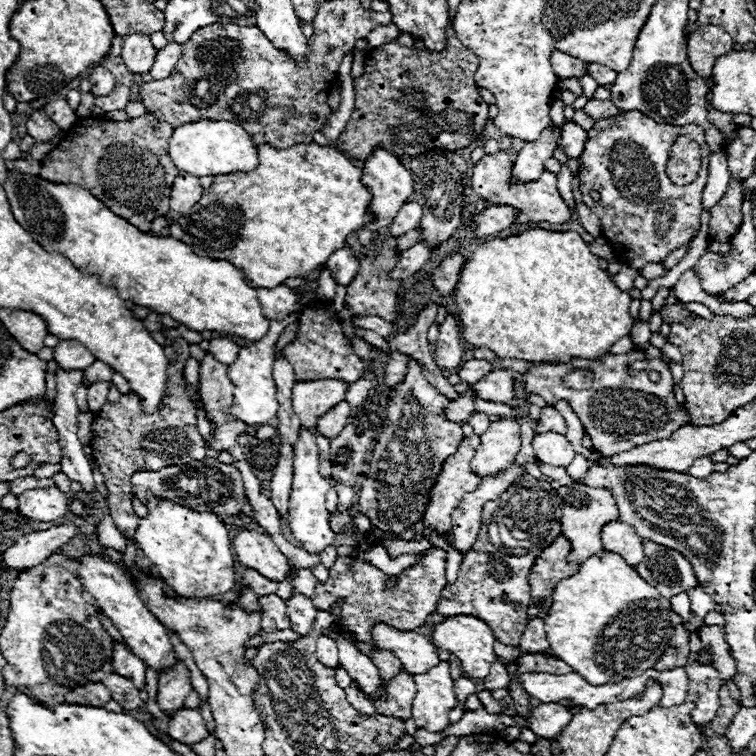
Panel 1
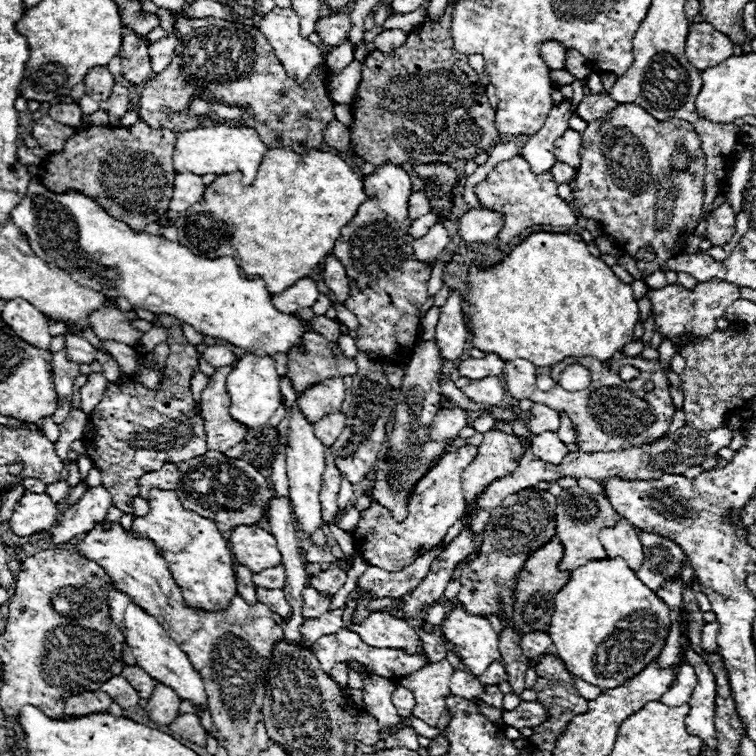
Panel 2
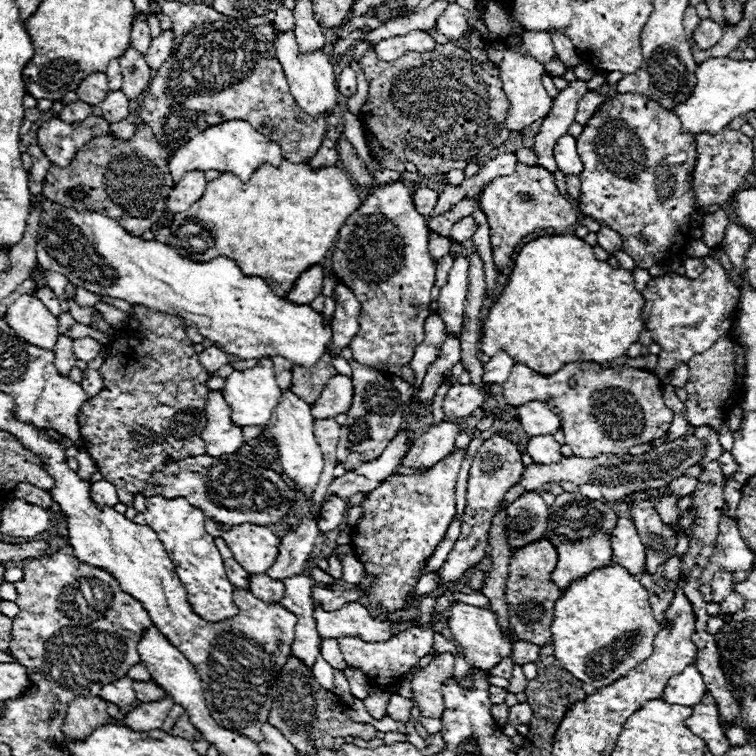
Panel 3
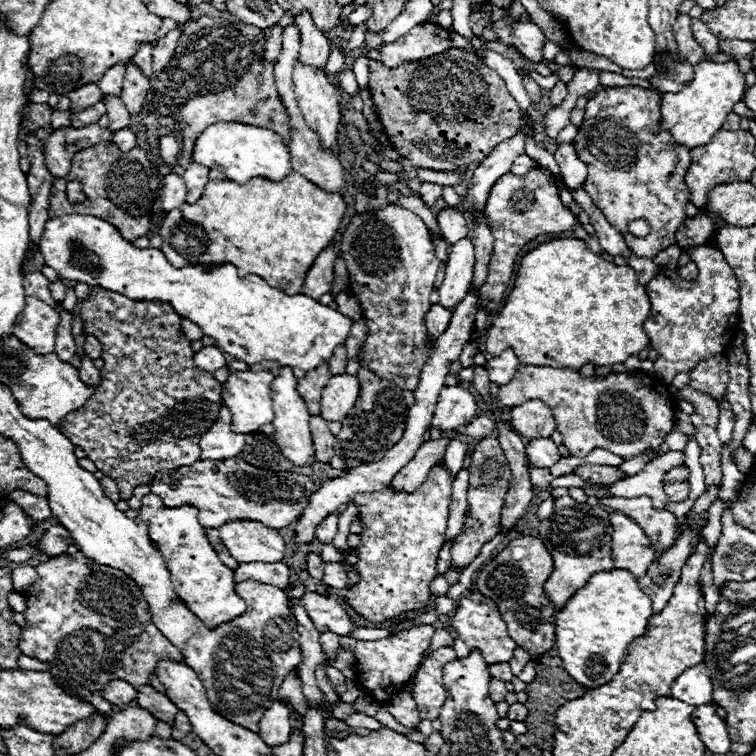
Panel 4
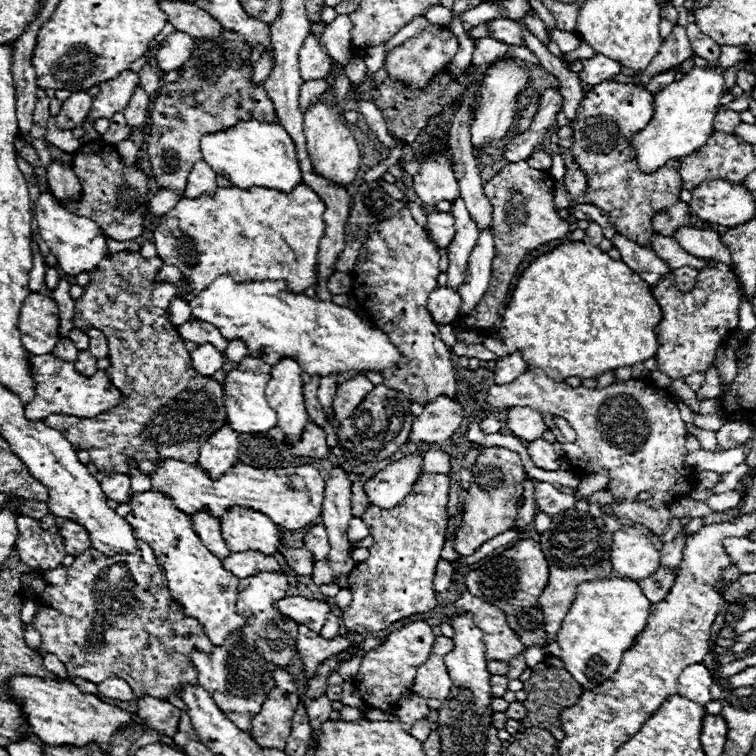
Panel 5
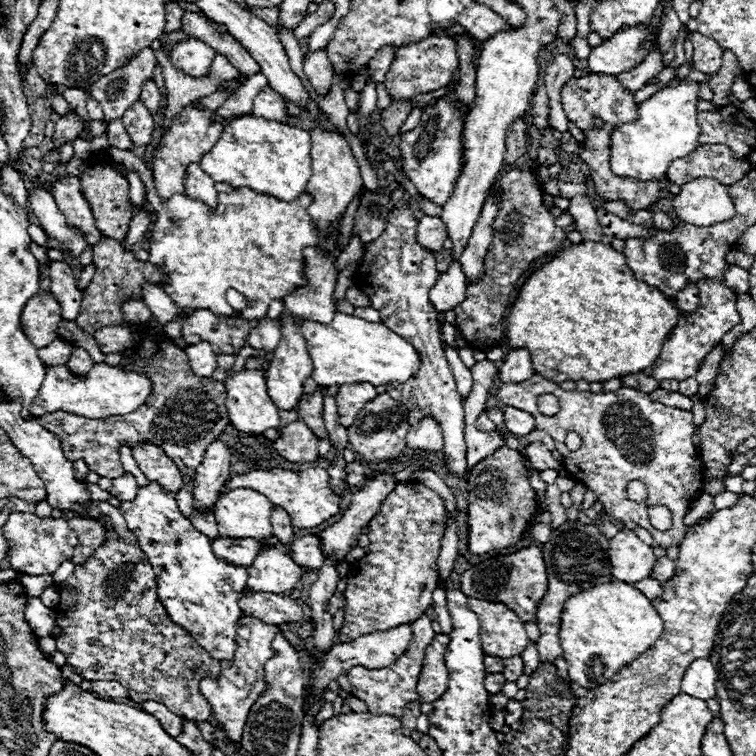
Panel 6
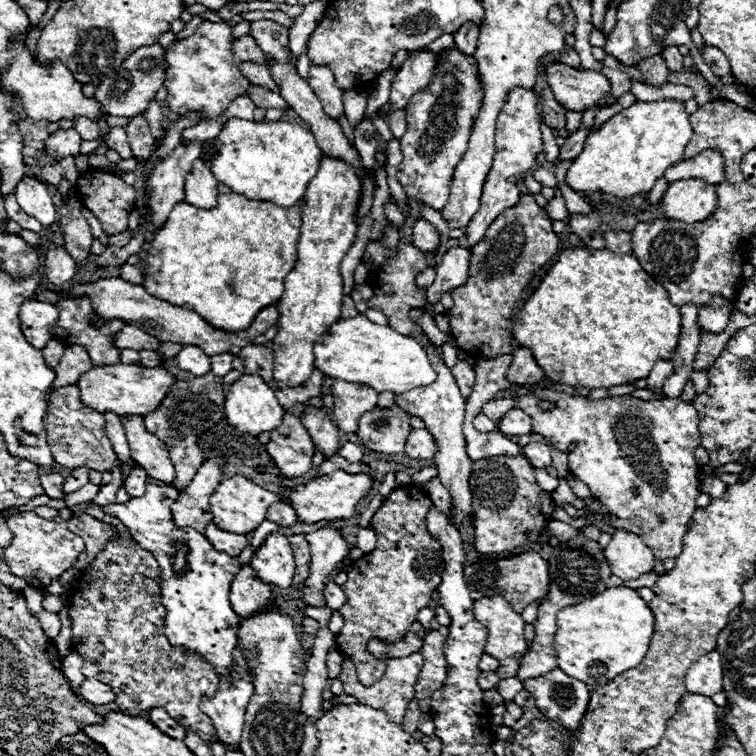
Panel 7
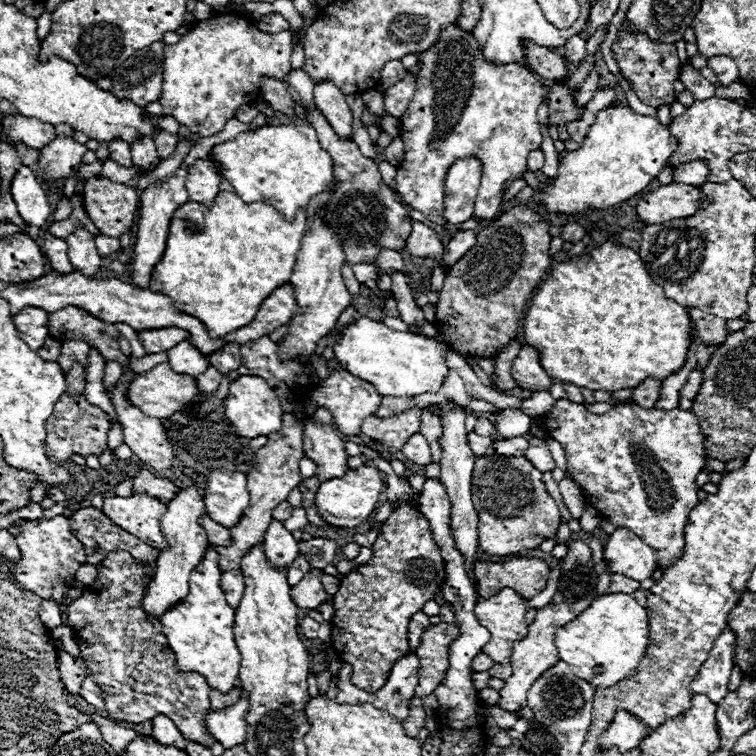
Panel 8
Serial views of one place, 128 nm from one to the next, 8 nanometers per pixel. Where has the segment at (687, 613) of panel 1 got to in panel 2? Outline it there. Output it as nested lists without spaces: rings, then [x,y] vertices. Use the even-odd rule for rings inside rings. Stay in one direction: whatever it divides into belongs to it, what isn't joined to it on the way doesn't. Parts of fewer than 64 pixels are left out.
[[[688,648],[686,652],[686,662],[690,662],[690,666],[694,666],[694,670],[698,672],[698,686],[694,688],[694,694],[690,696],[688,702],[690,714],[686,718],[686,730],[690,730],[690,734],[698,734],[698,738],[702,738],[706,746],[716,750],[718,740],[714,730],[714,712],[716,712],[714,674],[692,648]]]

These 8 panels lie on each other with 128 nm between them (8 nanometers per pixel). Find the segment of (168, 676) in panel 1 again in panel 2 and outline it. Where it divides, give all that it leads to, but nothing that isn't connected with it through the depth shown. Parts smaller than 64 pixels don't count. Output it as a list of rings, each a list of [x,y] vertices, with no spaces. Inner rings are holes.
[[[158,682],[154,694],[150,696],[148,704],[144,706],[144,712],[146,712],[148,720],[152,720],[156,724],[170,724],[178,716],[180,702],[182,702],[182,698],[172,688]]]

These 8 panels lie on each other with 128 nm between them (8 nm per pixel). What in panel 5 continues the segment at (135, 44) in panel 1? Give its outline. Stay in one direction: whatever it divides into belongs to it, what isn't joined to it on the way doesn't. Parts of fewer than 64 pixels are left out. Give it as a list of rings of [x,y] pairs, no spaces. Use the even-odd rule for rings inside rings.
[[[138,86],[134,96],[130,98],[126,110],[124,110],[124,116],[126,116],[126,122],[130,122],[130,128],[136,128],[136,130],[146,130],[148,126],[148,110],[150,110],[150,96]]]

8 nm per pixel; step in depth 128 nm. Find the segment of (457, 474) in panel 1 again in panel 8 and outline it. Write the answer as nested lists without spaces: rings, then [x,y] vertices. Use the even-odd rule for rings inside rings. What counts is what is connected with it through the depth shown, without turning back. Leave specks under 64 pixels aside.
[[[400,500],[398,510],[384,522],[382,534],[372,546],[372,554],[368,564],[358,566],[342,578],[338,592],[332,596],[332,644],[358,644],[332,648],[342,662],[350,662],[350,682],[366,692],[380,690],[392,664],[410,654],[404,630],[412,614],[422,610],[444,582],[444,560],[428,528],[428,520],[410,502]]]

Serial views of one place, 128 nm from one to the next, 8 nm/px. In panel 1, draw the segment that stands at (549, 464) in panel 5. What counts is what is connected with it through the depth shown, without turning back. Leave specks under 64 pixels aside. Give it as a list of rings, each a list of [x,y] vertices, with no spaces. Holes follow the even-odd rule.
[[[556,432],[536,434],[532,440],[532,448],[540,462],[552,464],[552,466],[568,466],[576,456],[576,452],[572,450],[572,444],[566,440],[566,436],[556,434]]]

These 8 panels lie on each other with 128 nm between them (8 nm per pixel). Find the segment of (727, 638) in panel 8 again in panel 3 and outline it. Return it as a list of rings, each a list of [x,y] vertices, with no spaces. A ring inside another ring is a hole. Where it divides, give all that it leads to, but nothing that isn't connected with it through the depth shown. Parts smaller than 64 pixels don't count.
[[[690,664],[680,674],[670,678],[662,700],[680,706],[694,706],[702,700],[704,694],[706,694],[706,684],[702,680],[702,674],[694,664]]]

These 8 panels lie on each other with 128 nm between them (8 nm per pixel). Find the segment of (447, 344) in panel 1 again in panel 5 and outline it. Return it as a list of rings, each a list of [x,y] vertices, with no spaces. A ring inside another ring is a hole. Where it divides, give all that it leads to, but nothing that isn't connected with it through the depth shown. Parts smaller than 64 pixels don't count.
[[[456,198],[452,202],[450,214],[454,216],[454,240],[448,246],[448,286],[456,288],[464,282],[464,272],[466,272],[466,262],[468,256],[478,240],[478,226],[470,218],[470,212],[466,210],[466,204],[462,198]]]

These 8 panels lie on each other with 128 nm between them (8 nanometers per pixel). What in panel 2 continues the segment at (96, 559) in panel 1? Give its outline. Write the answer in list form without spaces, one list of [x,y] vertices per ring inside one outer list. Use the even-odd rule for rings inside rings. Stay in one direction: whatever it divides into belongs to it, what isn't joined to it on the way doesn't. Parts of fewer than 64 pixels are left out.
[[[110,590],[110,594],[108,594],[108,606],[110,606],[110,616],[114,618],[114,622],[126,634],[126,642],[128,642],[128,646],[130,646],[136,662],[138,662],[138,666],[142,666],[156,682],[162,682],[162,684],[174,688],[174,692],[180,694],[182,700],[192,702],[194,708],[208,706],[206,692],[204,692],[204,682],[202,682],[200,674],[192,668],[188,656],[164,632],[164,628],[150,614],[146,614],[140,606],[132,604],[130,598],[126,594],[122,594],[120,590]]]

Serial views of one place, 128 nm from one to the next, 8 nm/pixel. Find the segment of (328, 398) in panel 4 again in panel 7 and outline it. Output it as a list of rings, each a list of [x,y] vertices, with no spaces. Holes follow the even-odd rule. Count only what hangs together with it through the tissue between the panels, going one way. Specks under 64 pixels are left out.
[[[334,380],[330,392],[334,396],[334,408],[332,408],[334,422],[346,434],[358,432],[358,422],[362,414],[372,410],[378,402],[378,392],[358,382]]]

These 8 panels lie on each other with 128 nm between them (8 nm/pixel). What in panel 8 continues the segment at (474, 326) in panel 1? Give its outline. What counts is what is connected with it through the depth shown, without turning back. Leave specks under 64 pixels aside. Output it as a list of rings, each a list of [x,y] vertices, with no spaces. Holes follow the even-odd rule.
[[[614,238],[594,248],[588,258],[578,256],[556,264],[532,298],[522,328],[524,342],[540,352],[542,368],[554,380],[604,392],[636,388],[650,376],[658,380],[668,378],[686,364],[692,342],[692,320],[688,312],[672,298],[666,298],[662,286],[654,284],[640,254],[620,246]]]

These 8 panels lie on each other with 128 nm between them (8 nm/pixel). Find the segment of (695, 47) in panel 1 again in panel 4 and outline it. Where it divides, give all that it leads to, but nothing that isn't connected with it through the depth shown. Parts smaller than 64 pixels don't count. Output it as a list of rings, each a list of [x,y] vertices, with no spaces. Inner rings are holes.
[[[698,18],[692,20],[692,34],[694,34],[694,40],[702,46],[702,50],[706,54],[718,54],[720,48],[718,48],[718,38],[708,30],[708,26],[704,22],[700,22]]]

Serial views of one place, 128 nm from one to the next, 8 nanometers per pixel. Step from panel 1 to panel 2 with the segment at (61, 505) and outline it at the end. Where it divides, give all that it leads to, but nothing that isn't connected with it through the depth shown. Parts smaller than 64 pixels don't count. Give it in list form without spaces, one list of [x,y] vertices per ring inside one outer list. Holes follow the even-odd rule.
[[[26,492],[16,504],[16,510],[10,518],[10,530],[16,536],[32,536],[52,528],[58,522],[58,516],[60,512],[48,494]]]

